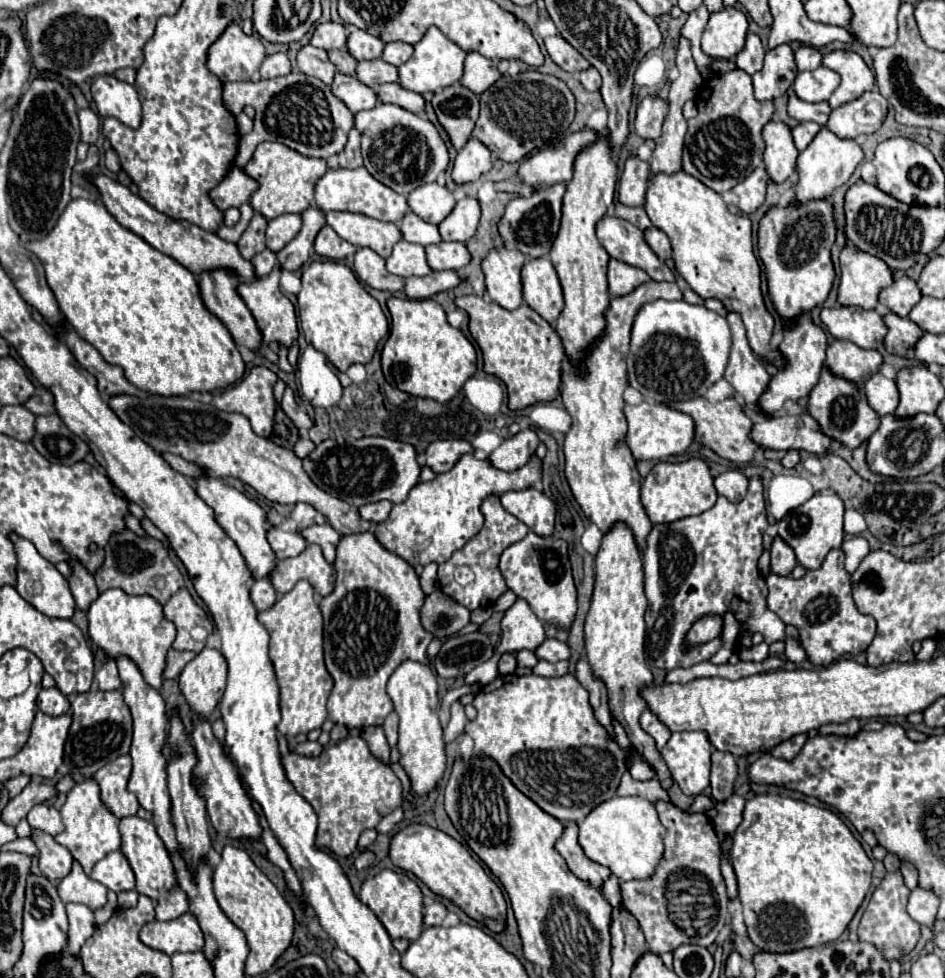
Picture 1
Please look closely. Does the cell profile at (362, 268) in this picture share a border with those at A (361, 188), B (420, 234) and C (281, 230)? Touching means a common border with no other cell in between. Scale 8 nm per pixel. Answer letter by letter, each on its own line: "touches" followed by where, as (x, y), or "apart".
A: apart
B: apart
C: apart

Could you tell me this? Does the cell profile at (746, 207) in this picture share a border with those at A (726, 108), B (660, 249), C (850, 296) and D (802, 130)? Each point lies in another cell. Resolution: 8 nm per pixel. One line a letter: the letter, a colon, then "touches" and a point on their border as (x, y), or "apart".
A: touches (747, 175)
B: apart
C: apart
D: apart

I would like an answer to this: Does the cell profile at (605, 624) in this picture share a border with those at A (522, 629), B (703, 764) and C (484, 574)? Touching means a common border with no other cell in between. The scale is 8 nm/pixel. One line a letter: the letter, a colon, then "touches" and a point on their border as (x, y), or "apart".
A: apart
B: touches (666, 765)
C: apart

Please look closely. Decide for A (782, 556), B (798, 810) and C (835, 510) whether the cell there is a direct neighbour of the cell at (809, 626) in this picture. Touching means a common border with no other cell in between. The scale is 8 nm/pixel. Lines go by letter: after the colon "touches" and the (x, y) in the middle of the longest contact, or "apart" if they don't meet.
A: touches (780, 575)
B: apart
C: touches (824, 559)

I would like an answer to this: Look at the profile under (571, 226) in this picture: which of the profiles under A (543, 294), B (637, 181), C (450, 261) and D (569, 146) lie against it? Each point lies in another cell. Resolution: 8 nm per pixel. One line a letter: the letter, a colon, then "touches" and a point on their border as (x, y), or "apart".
A: touches (560, 285)
B: touches (617, 182)
C: apart
D: touches (577, 155)

